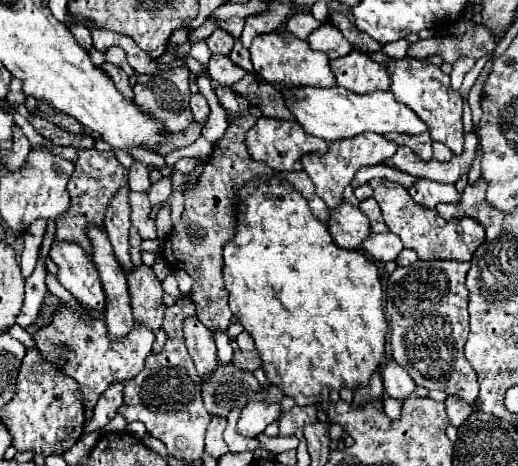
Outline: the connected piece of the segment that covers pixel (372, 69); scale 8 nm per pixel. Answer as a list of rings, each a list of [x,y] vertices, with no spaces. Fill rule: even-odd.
[[[351,51],[341,59],[333,59],[331,71],[339,87],[359,95],[389,89],[389,71],[359,51]]]

